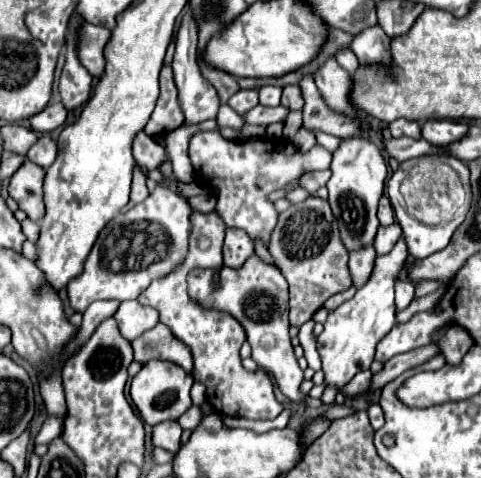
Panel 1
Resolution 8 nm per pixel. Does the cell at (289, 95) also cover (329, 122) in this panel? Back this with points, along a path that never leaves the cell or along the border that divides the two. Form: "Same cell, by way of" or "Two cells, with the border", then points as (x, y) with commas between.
Two cells, with the border (298, 85), (300, 86), (300, 91), (302, 92), (302, 97), (305, 101), (305, 105), (302, 109), (302, 112)

